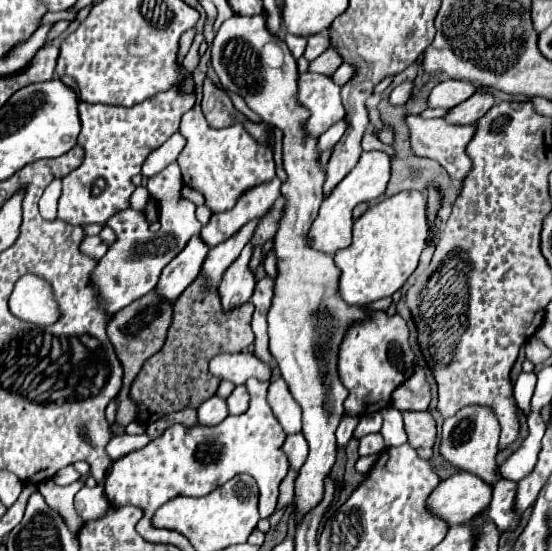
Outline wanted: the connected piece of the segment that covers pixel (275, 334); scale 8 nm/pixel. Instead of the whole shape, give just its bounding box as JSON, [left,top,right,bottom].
[212,16,392,520]

